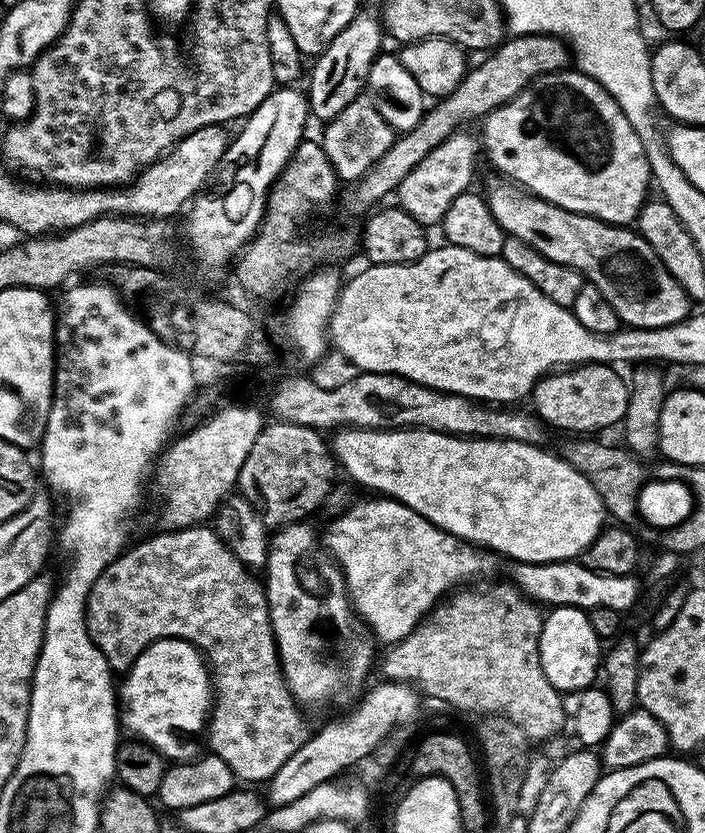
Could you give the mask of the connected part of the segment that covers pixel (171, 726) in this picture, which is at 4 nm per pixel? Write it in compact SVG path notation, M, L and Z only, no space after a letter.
M156 640L138 654L121 680L118 720L129 737L148 744L168 762L194 760L201 755L199 742L188 739L205 731L214 689L210 669L193 644L185 640Z

